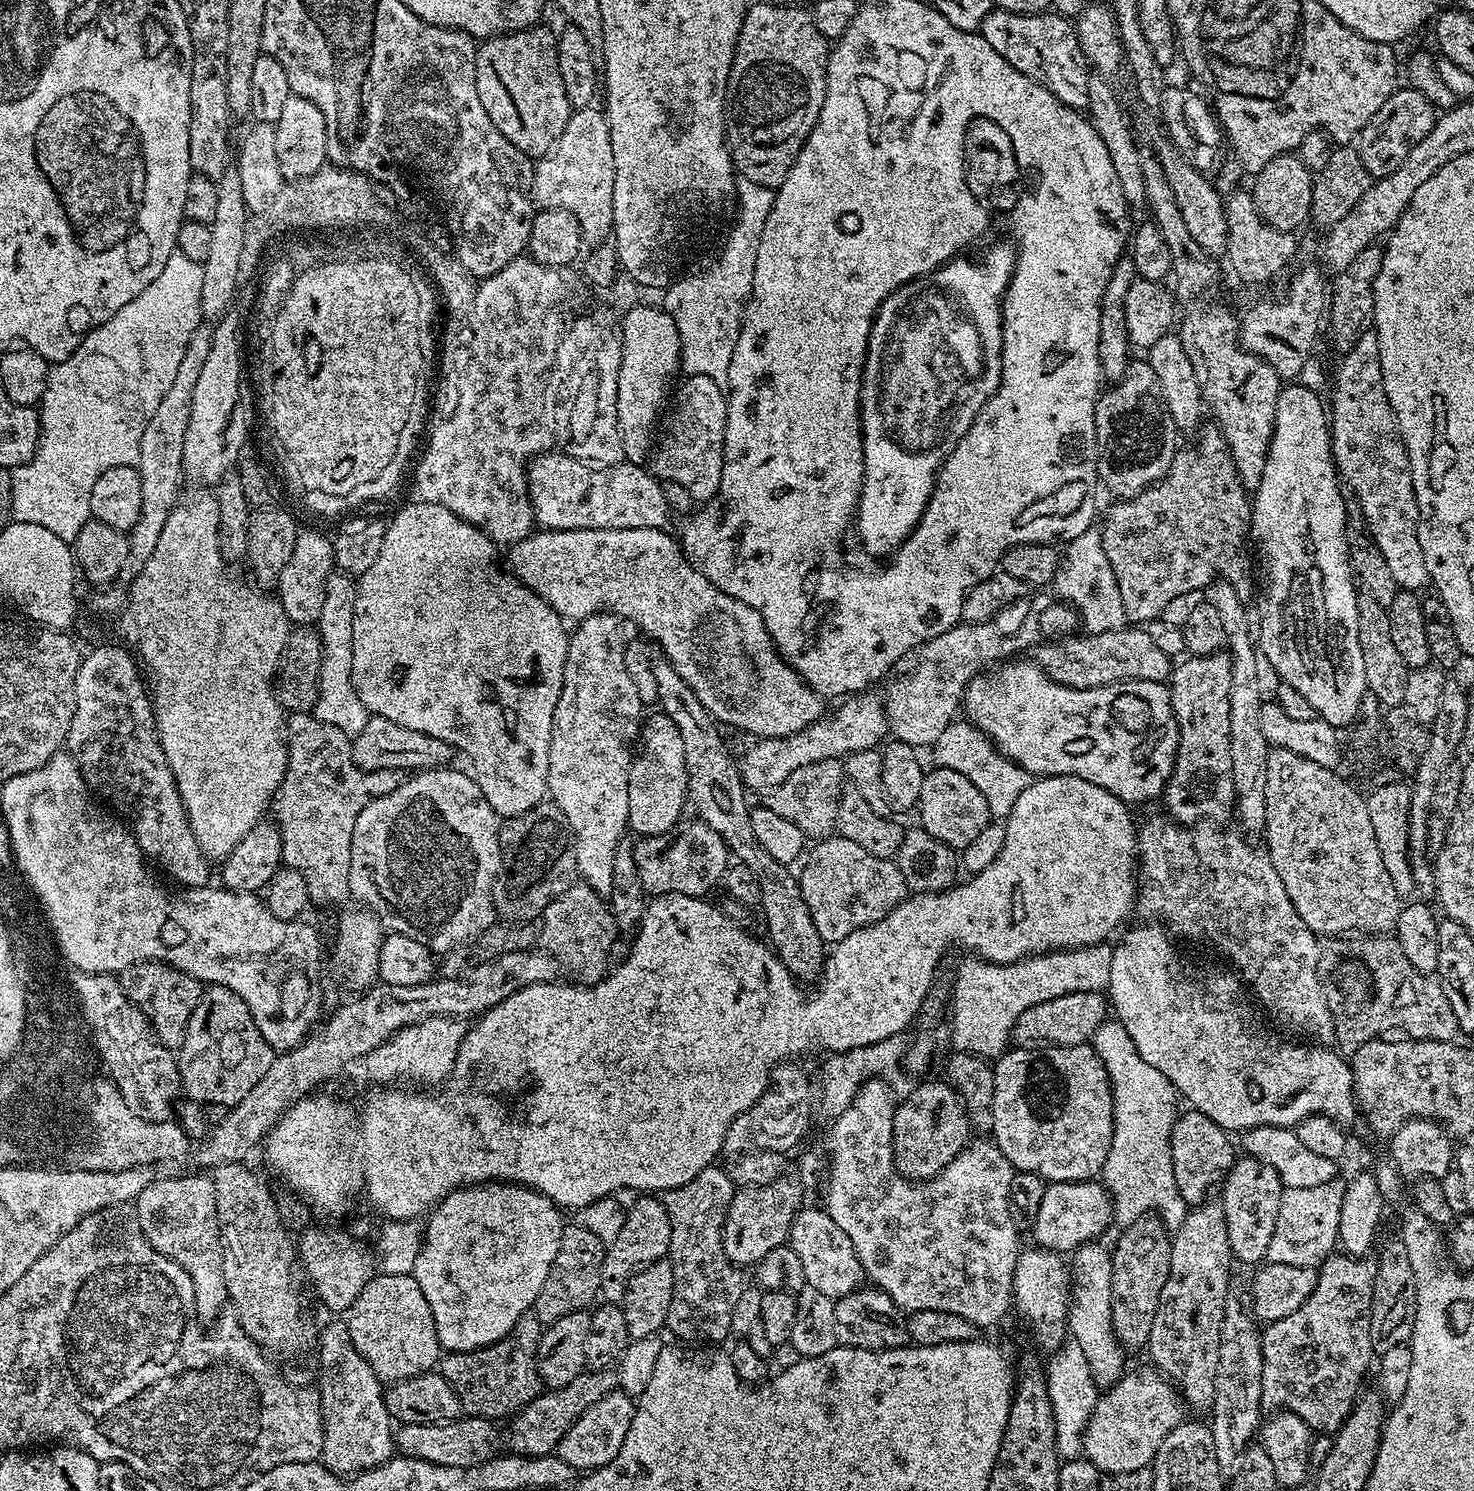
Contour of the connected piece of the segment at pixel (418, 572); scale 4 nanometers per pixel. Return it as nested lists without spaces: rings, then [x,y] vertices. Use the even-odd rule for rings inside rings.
[[[415,503],[402,505],[393,514],[392,520],[389,519],[387,521],[388,529],[384,535],[382,550],[378,550],[378,558],[374,558],[374,566],[370,566],[370,570],[366,570],[364,575],[359,577],[356,586],[354,622],[352,623],[352,685],[354,686],[354,690],[358,694],[362,706],[366,706],[369,714],[381,716],[382,718],[390,718],[390,722],[398,722],[398,726],[407,726],[410,730],[419,730],[422,734],[430,734],[430,738],[442,738],[442,742],[446,742],[453,750],[460,751],[461,748],[462,751],[468,752],[470,768],[488,768],[490,772],[510,774],[510,776],[516,776],[516,778],[540,778],[540,764],[546,765],[547,768],[550,766],[550,732],[552,731],[552,723],[554,722],[554,706],[558,702],[558,694],[562,690],[562,682],[564,681],[564,659],[566,658],[566,650],[568,649],[566,628],[564,632],[564,627],[566,627],[565,621],[541,596],[534,594],[524,584],[521,584],[519,579],[513,578],[507,571],[502,570],[502,568],[500,572],[499,566],[496,565],[498,545],[483,530],[475,528],[474,525],[462,518],[458,518],[458,514],[446,510],[446,506],[442,506],[441,504]]]

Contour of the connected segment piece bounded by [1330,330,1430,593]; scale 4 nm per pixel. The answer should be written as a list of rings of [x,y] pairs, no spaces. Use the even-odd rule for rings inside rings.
[[[1376,331],[1362,334],[1353,348],[1343,353],[1341,360],[1344,361],[1330,392],[1332,459],[1336,462],[1339,479],[1358,498],[1368,535],[1378,550],[1382,550],[1382,558],[1386,558],[1394,574],[1397,589],[1419,593],[1420,588],[1428,588],[1430,584],[1418,534],[1420,507],[1414,494],[1408,451],[1400,437],[1390,398],[1386,398]]]

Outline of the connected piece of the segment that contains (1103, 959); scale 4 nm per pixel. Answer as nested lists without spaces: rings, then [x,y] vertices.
[[[1107,943],[1092,944],[1089,948],[1066,948],[1063,950],[1053,950],[1042,952],[1039,956],[1026,956],[1023,960],[1016,960],[1013,964],[990,964],[987,960],[971,958],[956,972],[956,982],[952,988],[952,1000],[950,996],[950,1008],[952,1004],[952,1040],[963,1051],[974,1052],[978,1056],[985,1058],[999,1058],[1009,1051],[1012,1027],[1019,1016],[1028,1008],[1029,1004],[1046,1002],[1051,996],[1061,996],[1067,992],[1095,992],[1107,989],[1110,982],[1110,962],[1112,961],[1112,948]]]

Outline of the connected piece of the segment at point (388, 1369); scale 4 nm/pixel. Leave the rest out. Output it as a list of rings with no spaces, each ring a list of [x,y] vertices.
[[[390,1274],[373,1276],[366,1286],[362,1286],[362,1294],[354,1298],[351,1308],[346,1313],[346,1323],[350,1330],[350,1342],[354,1342],[354,1350],[370,1364],[370,1370],[381,1382],[395,1382],[420,1376],[437,1367],[442,1356],[438,1342],[438,1330],[434,1330],[434,1314],[430,1314],[430,1302],[426,1302],[426,1294],[422,1294],[422,1286],[412,1275]]]

